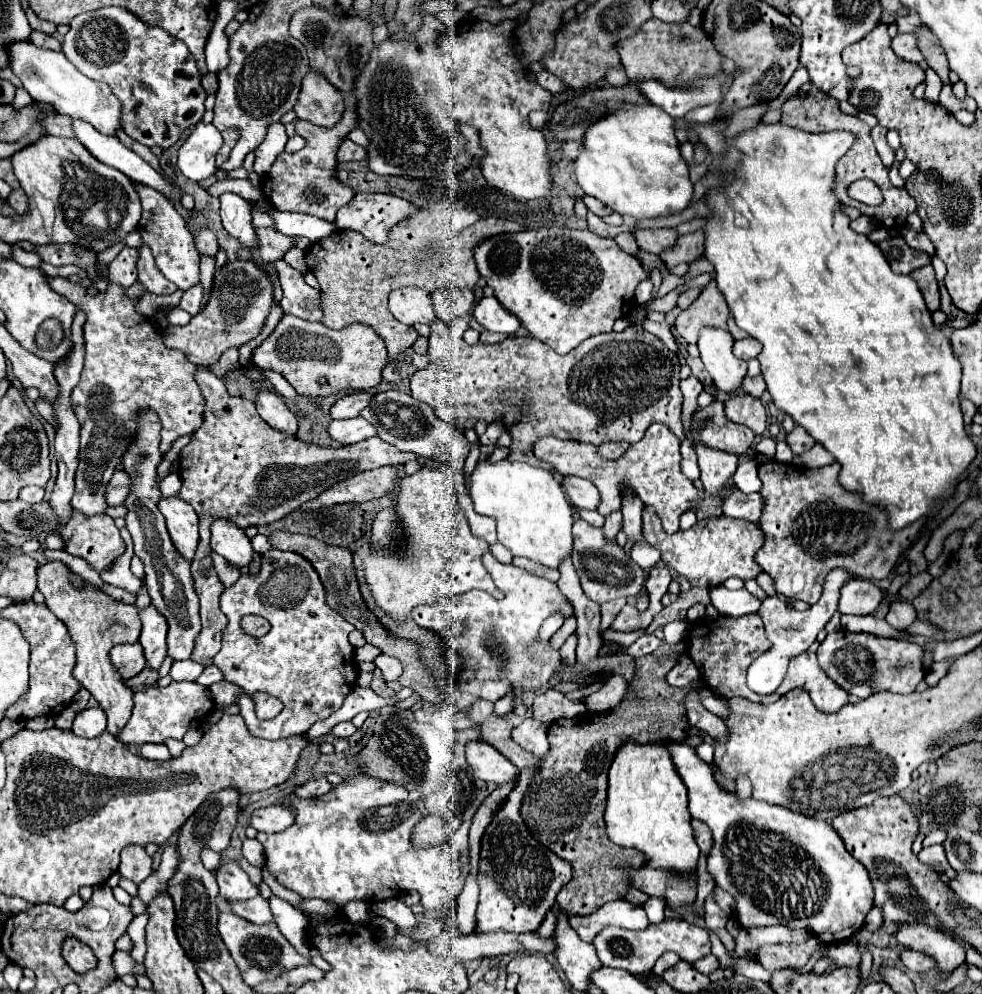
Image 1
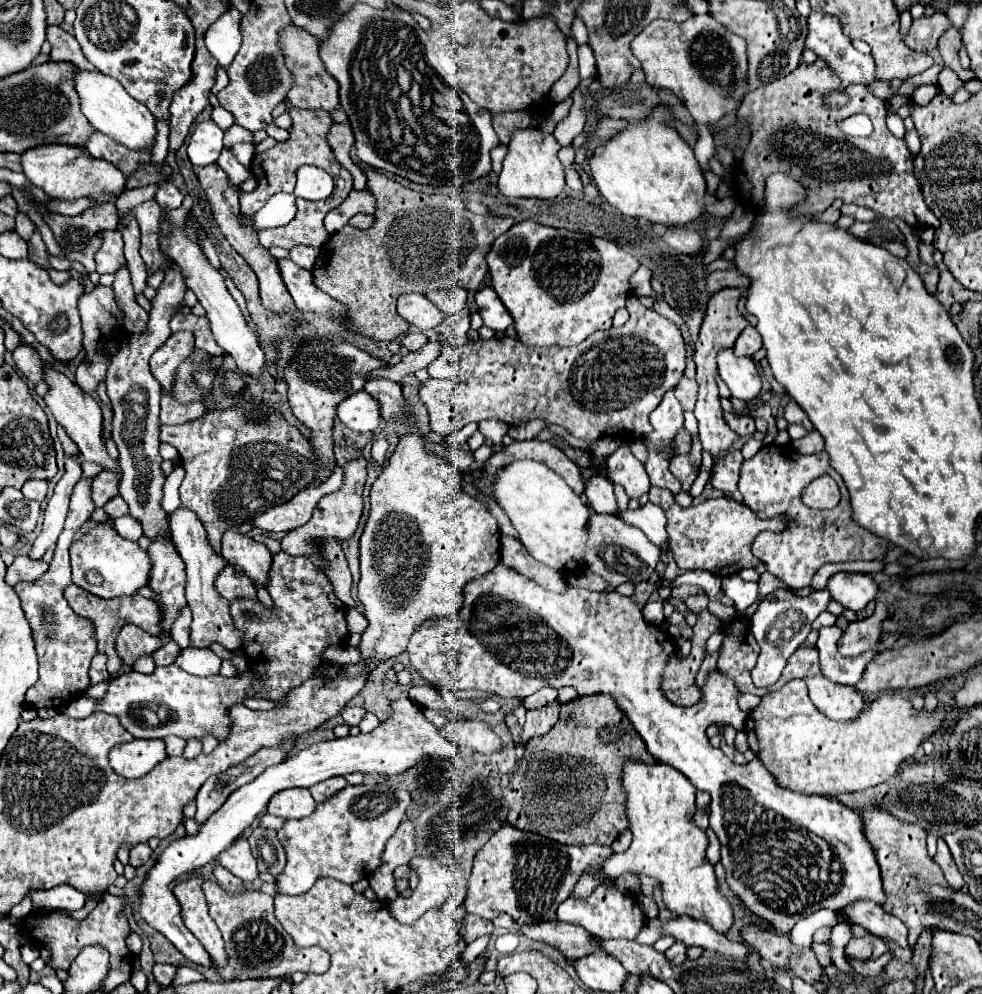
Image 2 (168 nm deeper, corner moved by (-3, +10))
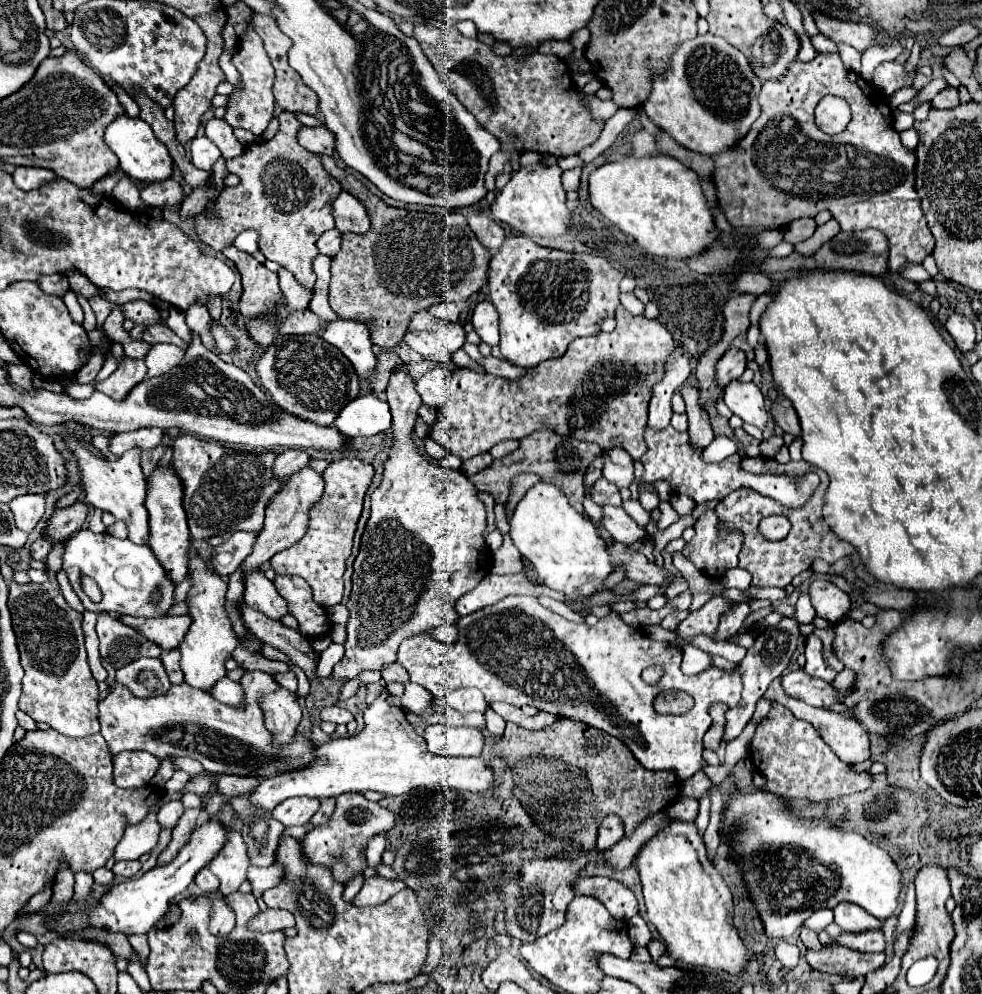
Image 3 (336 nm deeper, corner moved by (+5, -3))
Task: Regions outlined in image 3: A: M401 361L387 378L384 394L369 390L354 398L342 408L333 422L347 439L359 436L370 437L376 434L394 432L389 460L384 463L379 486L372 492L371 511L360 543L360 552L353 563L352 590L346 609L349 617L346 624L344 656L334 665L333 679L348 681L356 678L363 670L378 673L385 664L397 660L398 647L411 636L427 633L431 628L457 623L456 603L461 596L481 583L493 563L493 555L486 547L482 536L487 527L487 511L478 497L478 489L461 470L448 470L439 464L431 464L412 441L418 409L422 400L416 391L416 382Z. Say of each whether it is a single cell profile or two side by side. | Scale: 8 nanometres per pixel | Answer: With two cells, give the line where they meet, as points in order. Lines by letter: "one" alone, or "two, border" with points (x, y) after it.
A: two, border (384, 394), (383, 396), (391, 413), (391, 430)

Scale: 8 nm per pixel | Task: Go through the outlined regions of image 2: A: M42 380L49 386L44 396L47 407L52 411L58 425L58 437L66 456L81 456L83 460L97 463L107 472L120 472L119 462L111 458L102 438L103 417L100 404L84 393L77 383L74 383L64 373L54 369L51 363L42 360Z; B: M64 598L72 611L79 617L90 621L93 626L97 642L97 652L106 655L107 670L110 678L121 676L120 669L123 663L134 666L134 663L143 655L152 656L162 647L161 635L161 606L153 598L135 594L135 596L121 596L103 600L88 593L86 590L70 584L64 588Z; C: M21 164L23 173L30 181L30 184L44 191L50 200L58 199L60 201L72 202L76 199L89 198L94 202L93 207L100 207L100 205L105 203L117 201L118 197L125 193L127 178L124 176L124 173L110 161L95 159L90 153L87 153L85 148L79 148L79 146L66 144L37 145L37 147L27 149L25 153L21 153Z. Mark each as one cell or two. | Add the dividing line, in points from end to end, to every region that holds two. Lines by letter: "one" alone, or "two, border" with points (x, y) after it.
A: two, border (59, 425), (65, 430), (80, 454)
B: two, border (158, 636), (147, 632), (136, 624), (125, 624), (114, 642), (114, 648), (123, 662)
C: one

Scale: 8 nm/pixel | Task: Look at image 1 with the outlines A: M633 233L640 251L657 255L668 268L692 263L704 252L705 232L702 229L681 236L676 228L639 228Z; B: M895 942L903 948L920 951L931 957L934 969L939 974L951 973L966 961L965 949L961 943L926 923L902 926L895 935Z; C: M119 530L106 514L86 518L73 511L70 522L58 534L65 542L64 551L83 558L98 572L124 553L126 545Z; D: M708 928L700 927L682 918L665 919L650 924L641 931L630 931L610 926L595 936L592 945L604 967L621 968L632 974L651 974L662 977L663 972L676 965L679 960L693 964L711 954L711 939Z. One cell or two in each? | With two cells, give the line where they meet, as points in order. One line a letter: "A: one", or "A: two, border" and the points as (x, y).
A: two, border (680, 236), (670, 249), (666, 249), (657, 255)
B: one
C: one
D: two, border (680, 959), (674, 952), (666, 951), (654, 963), (651, 973)

